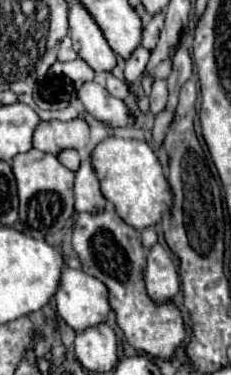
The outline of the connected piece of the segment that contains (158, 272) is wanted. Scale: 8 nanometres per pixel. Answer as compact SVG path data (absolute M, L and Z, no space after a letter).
M154 244L148 252L148 268L144 272L144 280L150 298L156 302L172 300L180 290L176 264L160 244Z

